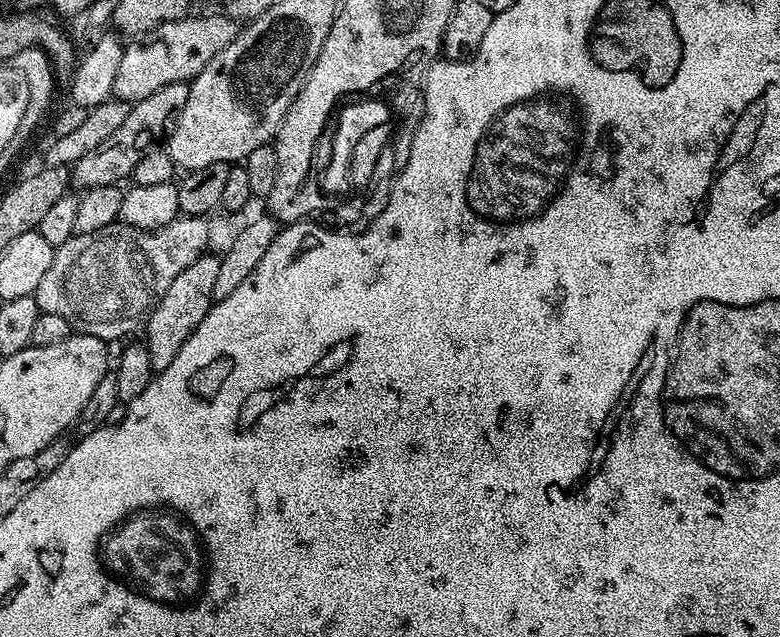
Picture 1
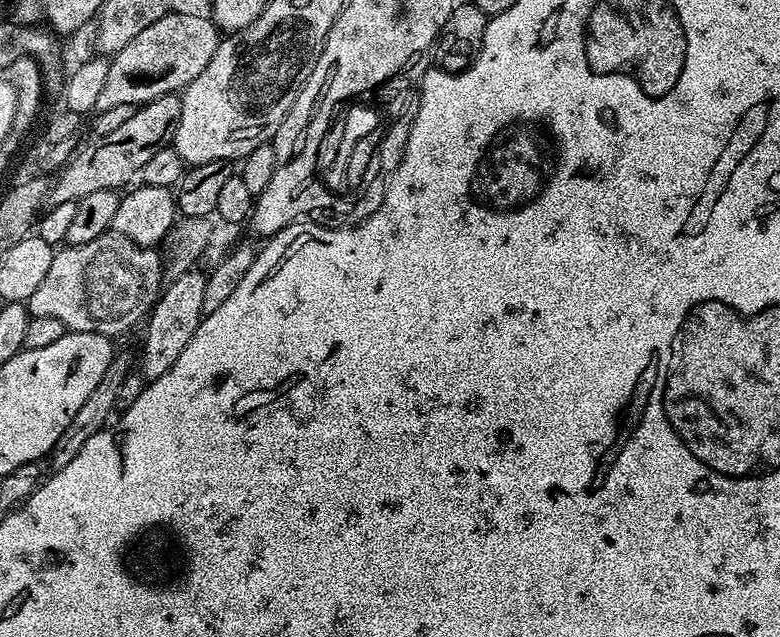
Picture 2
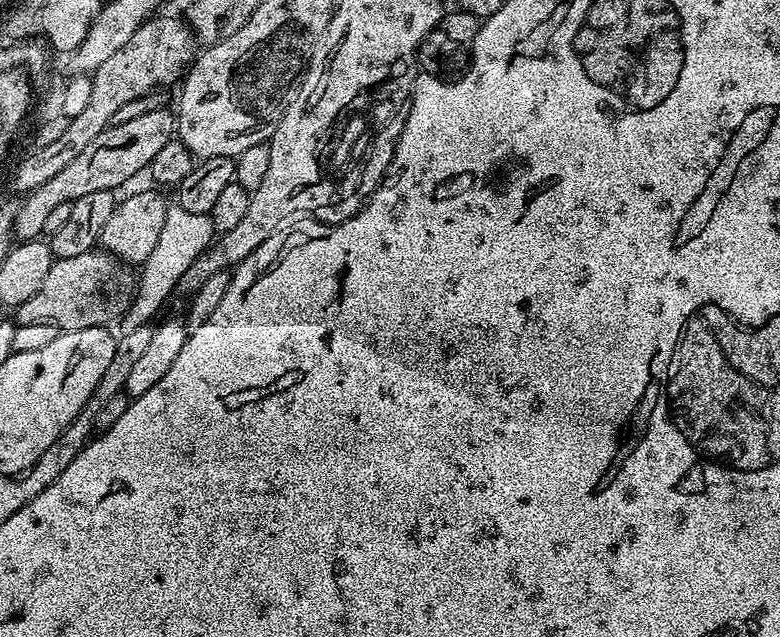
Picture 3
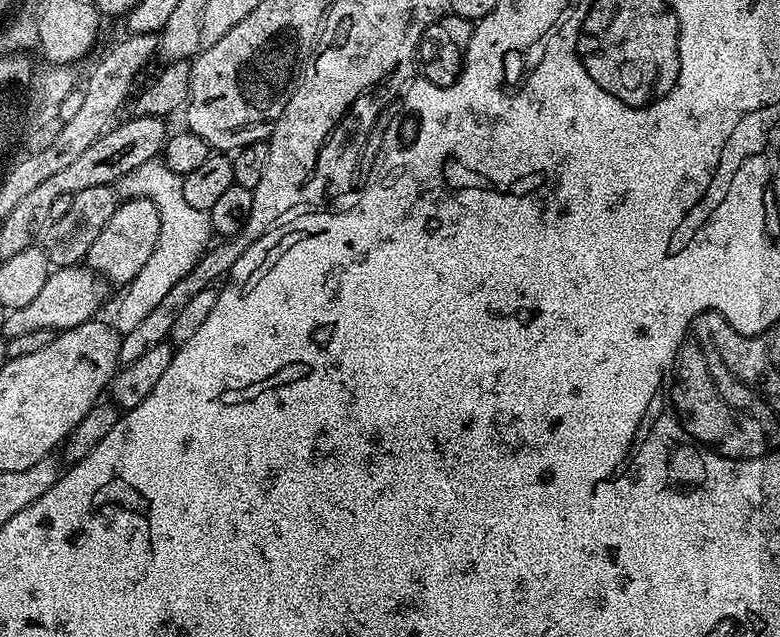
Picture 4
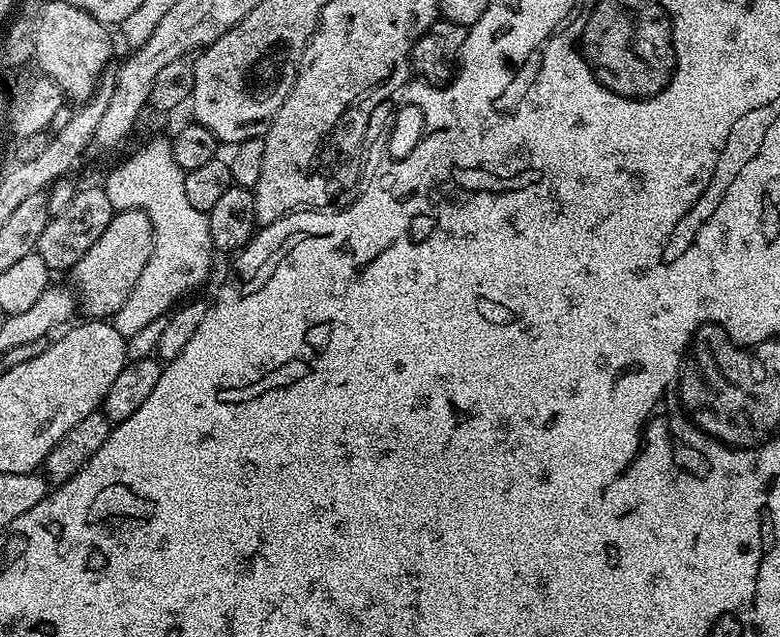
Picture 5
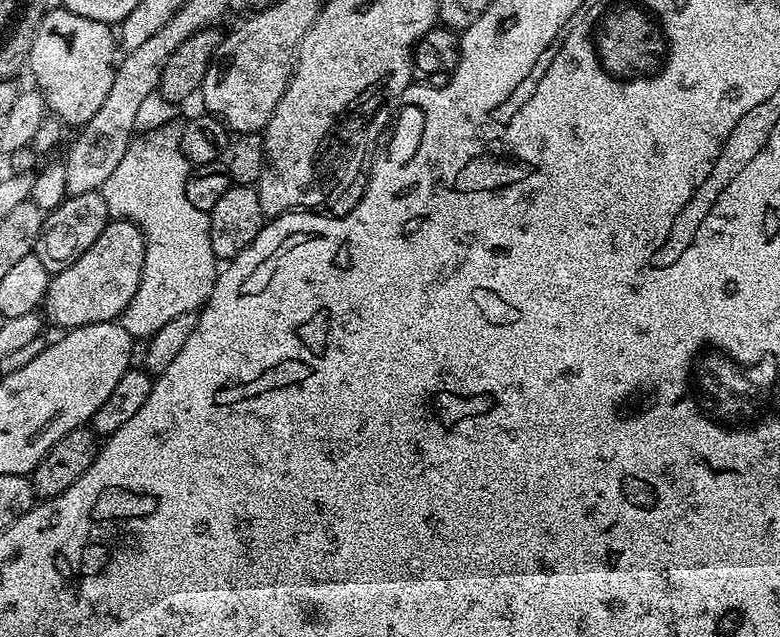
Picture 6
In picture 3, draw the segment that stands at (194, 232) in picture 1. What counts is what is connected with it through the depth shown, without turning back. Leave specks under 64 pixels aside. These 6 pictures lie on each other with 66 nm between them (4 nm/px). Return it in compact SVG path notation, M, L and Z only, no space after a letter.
M93 250L86 254L78 254L77 257L55 259L41 289L29 301L19 305L14 310L14 319L17 324L30 325L35 322L50 321L57 325L61 331L74 329L102 328L111 325L111 320L119 321L132 304L132 298L136 290L137 277L133 269L123 260L112 255L107 250Z

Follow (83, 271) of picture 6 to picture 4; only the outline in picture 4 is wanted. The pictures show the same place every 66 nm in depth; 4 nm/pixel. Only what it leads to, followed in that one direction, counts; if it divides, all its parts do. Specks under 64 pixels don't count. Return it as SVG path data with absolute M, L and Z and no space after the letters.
M141 196L125 199L117 203L110 222L106 222L102 234L98 234L98 239L94 241L94 246L90 246L86 261L87 267L107 281L109 285L127 286L138 274L138 270L146 266L150 254L154 254L154 246L158 242L159 233L158 206L154 206L154 202Z

